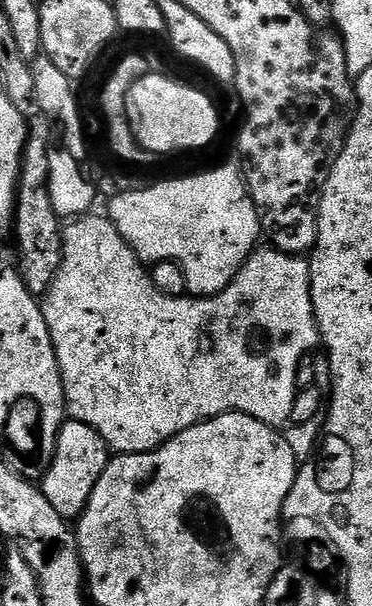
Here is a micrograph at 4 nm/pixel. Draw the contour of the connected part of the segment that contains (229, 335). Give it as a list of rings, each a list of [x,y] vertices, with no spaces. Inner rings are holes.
[[[86,214],[80,218],[74,219],[72,222],[66,223],[63,228],[63,239],[65,245],[63,246],[63,258],[61,259],[61,265],[57,271],[57,277],[53,285],[49,287],[47,295],[43,300],[43,311],[45,313],[45,321],[49,327],[49,333],[51,334],[51,342],[55,346],[55,354],[57,355],[57,361],[59,362],[59,370],[61,371],[61,381],[63,382],[63,390],[65,391],[65,410],[66,413],[72,419],[83,422],[87,426],[91,426],[97,431],[106,444],[114,453],[124,454],[127,452],[150,452],[155,450],[161,444],[166,444],[171,438],[175,438],[183,430],[187,430],[191,426],[201,424],[204,420],[210,420],[216,416],[221,416],[224,412],[238,408],[243,414],[247,414],[251,418],[255,418],[259,422],[263,422],[267,426],[281,430],[284,429],[284,424],[288,425],[291,421],[291,406],[295,402],[297,393],[299,391],[297,386],[297,367],[299,362],[304,356],[310,355],[314,350],[313,347],[318,347],[321,344],[321,334],[317,330],[317,316],[313,313],[313,299],[310,296],[309,289],[309,260],[302,258],[301,256],[291,256],[287,252],[278,252],[276,248],[272,246],[261,246],[254,251],[253,255],[246,260],[245,264],[239,271],[237,271],[236,278],[233,279],[233,283],[228,284],[222,292],[216,292],[213,296],[199,296],[194,298],[192,295],[186,294],[183,296],[168,296],[163,294],[155,286],[150,269],[146,265],[141,263],[140,258],[133,252],[133,247],[128,244],[123,238],[123,234],[119,234],[117,227],[113,225],[112,220],[108,215],[101,214]]]

